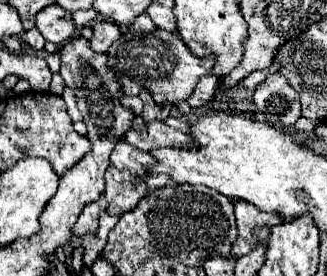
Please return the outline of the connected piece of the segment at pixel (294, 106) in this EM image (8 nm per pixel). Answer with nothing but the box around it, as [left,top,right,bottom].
[253,73,301,125]

